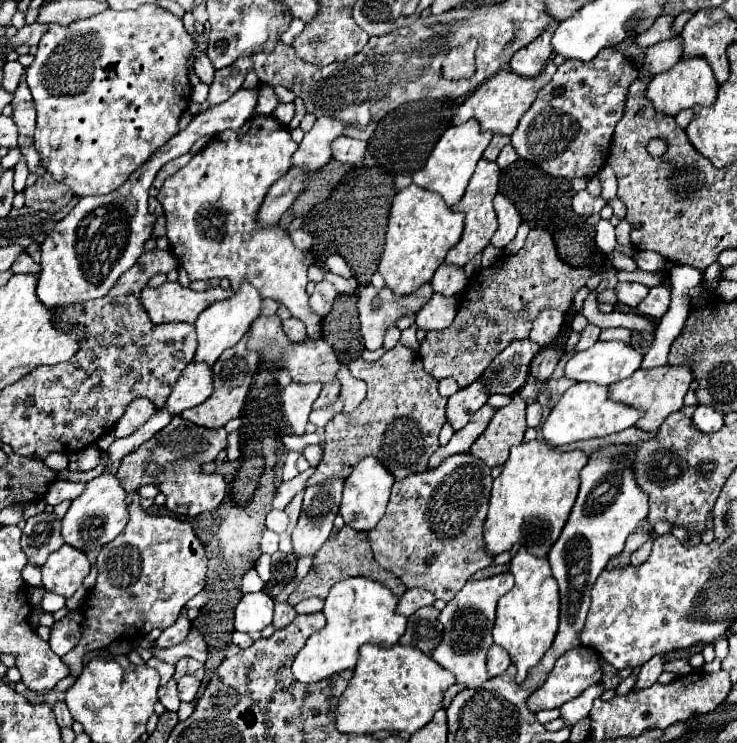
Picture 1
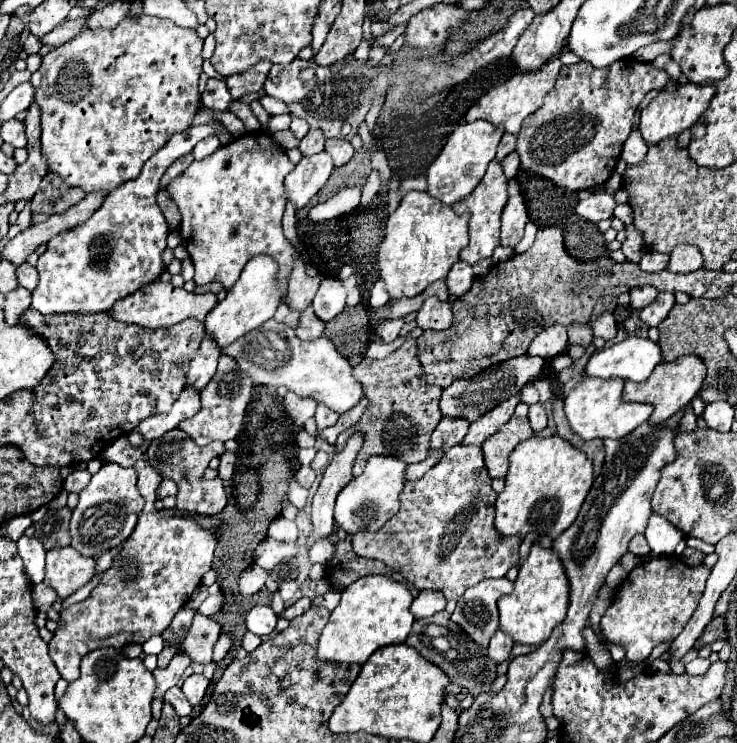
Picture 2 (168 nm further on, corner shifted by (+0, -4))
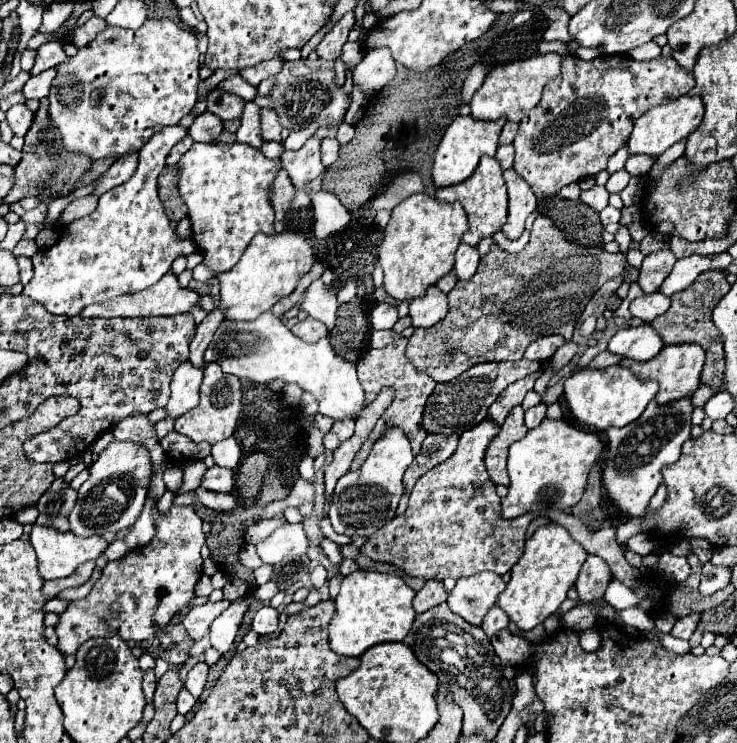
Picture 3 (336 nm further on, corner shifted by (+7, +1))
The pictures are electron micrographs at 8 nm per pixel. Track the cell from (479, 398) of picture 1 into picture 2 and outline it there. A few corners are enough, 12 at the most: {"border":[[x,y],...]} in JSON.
{"border":[[444,415],[432,433],[430,453],[448,451],[468,433],[464,417]]}

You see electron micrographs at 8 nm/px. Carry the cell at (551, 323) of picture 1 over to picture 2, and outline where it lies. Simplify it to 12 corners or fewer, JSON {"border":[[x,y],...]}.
{"border":[[550,325],[528,353],[552,359],[568,347],[566,327]]}

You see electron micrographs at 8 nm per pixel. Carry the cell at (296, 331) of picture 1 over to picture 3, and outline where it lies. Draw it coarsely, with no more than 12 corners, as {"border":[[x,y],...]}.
{"border":[[305,318],[291,328],[301,340],[319,342],[327,336],[325,324]]}

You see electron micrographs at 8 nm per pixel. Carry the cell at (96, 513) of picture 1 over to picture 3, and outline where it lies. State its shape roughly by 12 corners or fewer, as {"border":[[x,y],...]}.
{"border":[[113,440],[69,516],[77,536],[135,524],[147,498],[145,444]]}

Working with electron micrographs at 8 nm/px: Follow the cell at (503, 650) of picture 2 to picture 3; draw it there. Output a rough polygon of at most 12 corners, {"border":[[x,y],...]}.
{"border":[[501,608],[485,614],[481,628],[491,638],[507,628],[509,616]]}

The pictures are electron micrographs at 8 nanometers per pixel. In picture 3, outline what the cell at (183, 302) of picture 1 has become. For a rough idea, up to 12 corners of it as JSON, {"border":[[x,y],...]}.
{"border":[[175,274],[153,288],[115,296],[81,310],[85,318],[207,316],[199,294]]}

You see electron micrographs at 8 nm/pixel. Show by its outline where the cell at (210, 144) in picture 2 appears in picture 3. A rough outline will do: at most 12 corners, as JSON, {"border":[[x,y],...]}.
{"border":[[205,112],[195,118],[189,134],[195,142],[213,142],[223,120]]}

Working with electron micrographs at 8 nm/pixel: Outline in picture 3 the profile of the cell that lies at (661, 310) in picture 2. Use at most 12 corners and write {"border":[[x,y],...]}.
{"border":[[661,292],[643,294],[631,302],[635,318],[651,322],[667,312],[671,300]]}

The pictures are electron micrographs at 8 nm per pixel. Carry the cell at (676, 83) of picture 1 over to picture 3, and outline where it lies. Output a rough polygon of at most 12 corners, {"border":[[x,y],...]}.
{"border":[[681,96],[641,116],[629,154],[659,158],[703,118],[701,98]]}

